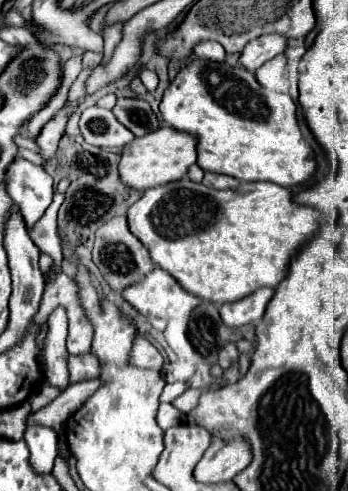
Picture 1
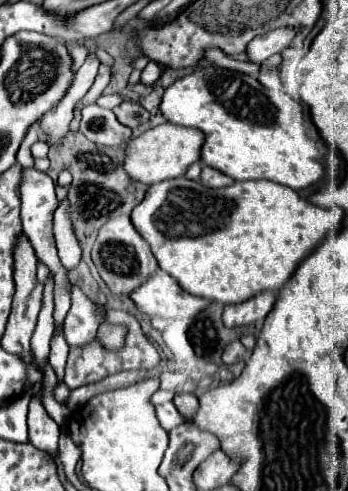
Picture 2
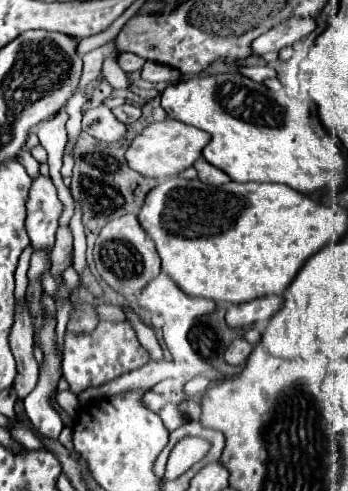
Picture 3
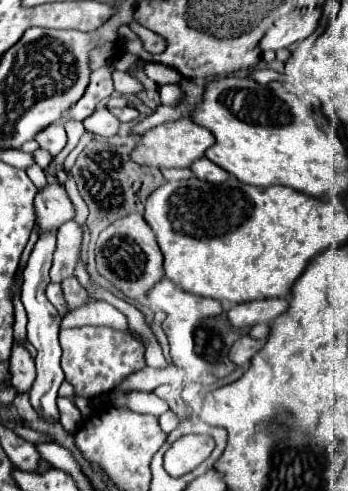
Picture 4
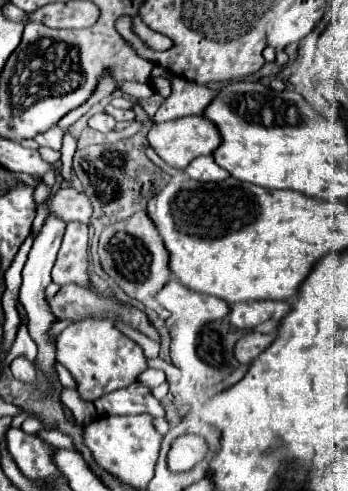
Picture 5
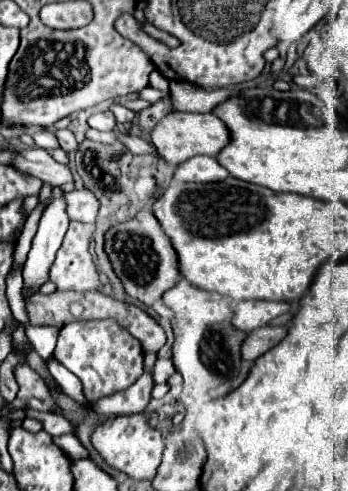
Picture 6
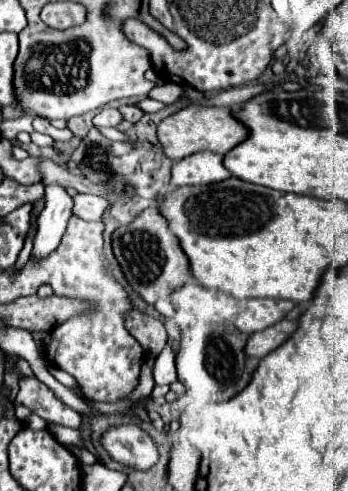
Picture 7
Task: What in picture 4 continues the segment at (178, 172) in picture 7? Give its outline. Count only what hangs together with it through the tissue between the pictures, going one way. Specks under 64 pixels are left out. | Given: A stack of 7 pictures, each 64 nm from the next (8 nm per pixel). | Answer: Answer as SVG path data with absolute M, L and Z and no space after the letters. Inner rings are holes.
M198 158L192 166L190 166L190 170L194 172L194 176L198 178L198 180L204 180L204 182L212 182L212 184L222 184L224 180L228 180L228 172L226 170L222 170L222 168L218 168L214 162L210 162L208 158Z

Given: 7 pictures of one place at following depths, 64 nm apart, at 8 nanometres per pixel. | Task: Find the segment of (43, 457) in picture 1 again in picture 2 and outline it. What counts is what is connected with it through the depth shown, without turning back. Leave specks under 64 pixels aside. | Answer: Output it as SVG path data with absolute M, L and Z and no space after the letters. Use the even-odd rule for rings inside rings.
M40 396L30 398L30 404L28 404L28 430L30 430L30 442L36 448L44 448L46 452L52 452L52 456L54 456L54 452L58 448L60 426L44 410Z

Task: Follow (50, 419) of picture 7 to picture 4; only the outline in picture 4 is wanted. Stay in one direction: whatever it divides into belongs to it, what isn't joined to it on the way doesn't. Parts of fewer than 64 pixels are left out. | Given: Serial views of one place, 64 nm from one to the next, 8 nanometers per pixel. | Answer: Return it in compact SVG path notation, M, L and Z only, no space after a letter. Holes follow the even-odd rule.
M22 346L12 348L10 372L12 372L12 384L18 392L26 392L32 388L32 382L36 378L36 366L32 356L26 352L26 348Z

